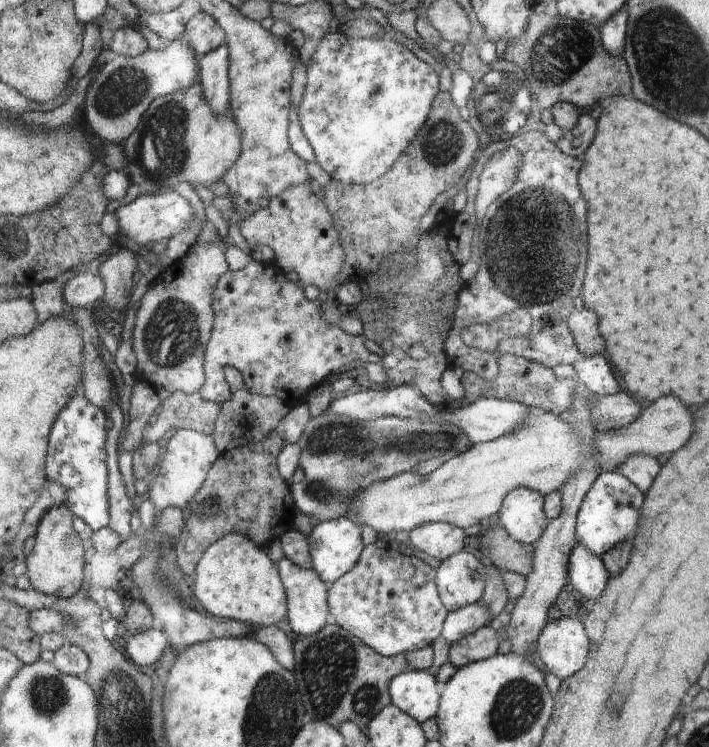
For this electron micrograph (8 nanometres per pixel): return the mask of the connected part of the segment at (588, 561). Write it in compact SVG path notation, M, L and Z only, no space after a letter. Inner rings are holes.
M578 544L569 558L568 587L580 592L582 598L593 599L602 594L610 574L602 559L587 546Z

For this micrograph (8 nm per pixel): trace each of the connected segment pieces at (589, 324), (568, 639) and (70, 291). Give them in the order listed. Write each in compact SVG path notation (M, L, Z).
M573 310L568 318L569 329L573 331L578 350L582 356L604 352L604 338L598 332L598 320L596 314L590 310Z
M562 616L548 620L538 637L536 655L561 681L586 664L590 644L584 627L578 620Z
M79 273L69 280L64 286L63 300L72 308L90 306L103 298L105 288L100 276L94 274Z

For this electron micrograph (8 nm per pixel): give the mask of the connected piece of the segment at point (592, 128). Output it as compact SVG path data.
M583 111L574 128L564 132L564 138L558 141L562 152L571 157L584 156L593 144L596 134L596 120L590 116L590 111Z

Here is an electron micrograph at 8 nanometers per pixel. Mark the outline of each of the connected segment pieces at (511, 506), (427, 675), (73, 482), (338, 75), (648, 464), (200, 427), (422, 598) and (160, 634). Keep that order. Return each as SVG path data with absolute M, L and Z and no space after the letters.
M518 487L505 497L504 504L498 512L499 524L507 530L507 533L518 542L524 544L536 544L542 533L548 528L548 519L544 516L545 500L538 491L526 487Z
M429 671L404 672L394 677L389 686L392 704L424 722L436 717L441 704L441 686Z
M83 385L77 386L69 404L57 414L49 434L46 478L65 488L65 505L92 530L110 524L106 437L112 428L109 413L87 401Z
M330 30L306 65L307 82L297 110L303 134L312 145L316 162L334 181L348 184L368 184L385 175L426 122L434 96L439 93L438 74L389 37L356 40Z
M640 453L629 457L624 464L618 467L618 472L633 482L638 490L647 493L652 488L657 474L661 472L661 466L656 457Z
M172 393L162 402L162 411L149 424L145 442L158 442L164 434L173 429L190 429L205 435L212 435L221 405L207 401L201 394Z
M380 537L366 546L357 566L329 589L332 622L386 657L425 649L441 635L448 618L448 608L440 602L436 585L437 571L418 560L408 543Z
M121 625L121 628L124 654L136 665L144 668L150 666L166 650L166 644L168 644L167 634L164 630L160 630L157 625L137 633L129 633L124 625Z

